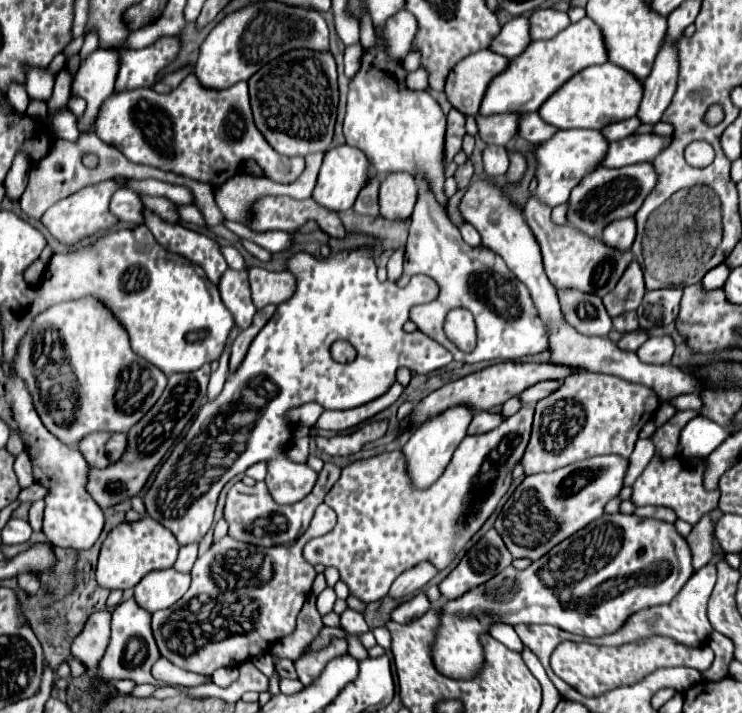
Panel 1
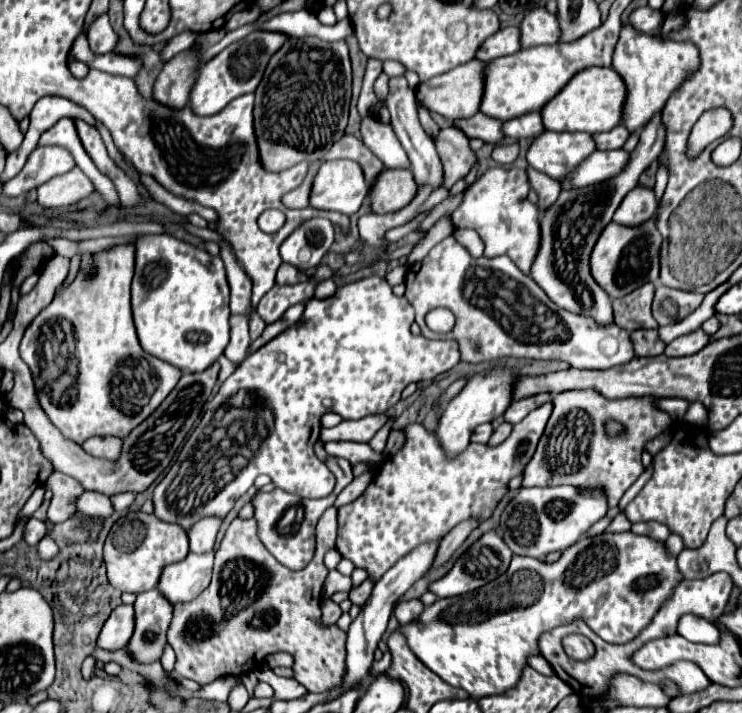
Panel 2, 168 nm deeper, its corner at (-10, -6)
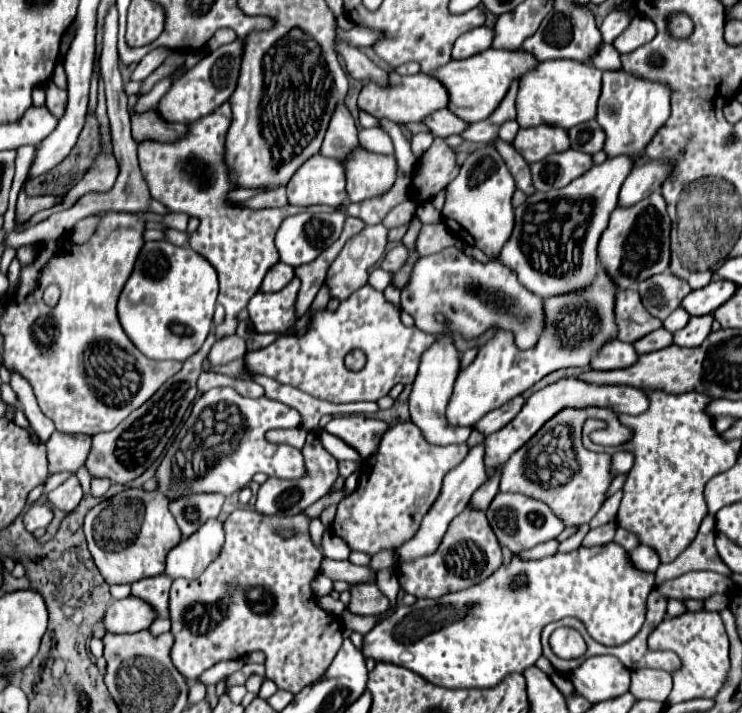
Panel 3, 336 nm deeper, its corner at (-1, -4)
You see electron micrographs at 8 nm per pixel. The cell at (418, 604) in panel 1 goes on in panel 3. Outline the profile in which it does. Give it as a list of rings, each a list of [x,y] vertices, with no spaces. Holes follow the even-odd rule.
[[[365,582],[365,584],[355,584],[351,586],[351,602],[349,610],[353,614],[361,616],[377,616],[383,614],[391,608],[389,598],[377,588],[375,582]]]

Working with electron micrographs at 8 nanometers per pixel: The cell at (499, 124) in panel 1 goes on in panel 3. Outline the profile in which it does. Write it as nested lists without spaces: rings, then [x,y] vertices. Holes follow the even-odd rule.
[[[447,108],[433,112],[433,114],[427,116],[423,122],[429,126],[431,134],[433,134],[433,136],[439,136],[439,138],[447,138],[447,136],[453,136],[453,134],[461,134],[461,130],[465,130],[465,126],[469,126],[465,120],[457,118],[457,116],[455,116],[451,110],[447,110]]]

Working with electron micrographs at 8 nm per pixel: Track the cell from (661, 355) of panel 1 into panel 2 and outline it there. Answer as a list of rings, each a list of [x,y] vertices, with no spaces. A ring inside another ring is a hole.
[[[698,328],[698,330],[690,332],[690,334],[686,334],[686,336],[680,336],[680,338],[672,340],[666,346],[664,354],[666,356],[690,356],[690,354],[700,352],[708,342],[710,342],[710,336],[702,328]]]

